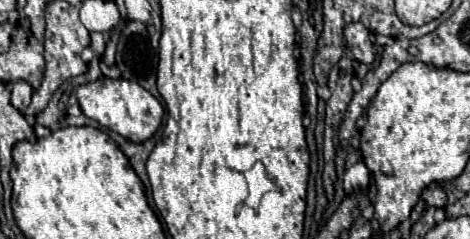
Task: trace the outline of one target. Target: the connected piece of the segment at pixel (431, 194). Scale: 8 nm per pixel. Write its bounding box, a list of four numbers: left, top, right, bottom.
[422,188,446,208]

